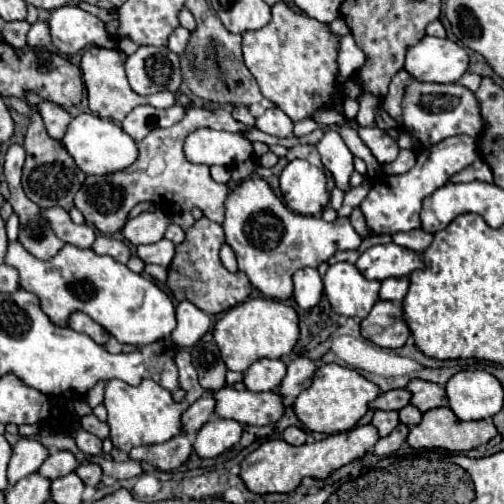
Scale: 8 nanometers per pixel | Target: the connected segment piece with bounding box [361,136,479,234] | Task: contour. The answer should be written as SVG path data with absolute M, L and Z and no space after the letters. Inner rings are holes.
M451 136L429 148L423 148L417 154L415 166L399 176L381 176L373 182L367 198L361 202L361 210L365 214L367 226L375 234L395 234L409 232L421 228L421 204L429 198L437 188L445 186L449 178L461 170L465 170L473 160L477 160L477 138L471 136Z

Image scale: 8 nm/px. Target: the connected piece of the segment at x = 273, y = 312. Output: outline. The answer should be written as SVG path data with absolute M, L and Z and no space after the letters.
M251 298L223 314L223 318L215 324L213 338L225 366L235 372L245 372L257 360L287 356L299 340L297 322L297 314L291 306L279 304L271 298Z

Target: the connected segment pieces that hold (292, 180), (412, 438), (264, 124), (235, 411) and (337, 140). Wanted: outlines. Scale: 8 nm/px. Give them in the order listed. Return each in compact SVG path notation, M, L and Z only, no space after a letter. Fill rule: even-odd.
M291 160L281 172L281 192L285 204L305 216L319 216L329 206L325 172L307 160Z
M433 408L433 410L423 414L421 424L411 428L411 432L407 436L407 444L415 450L419 450L419 448L441 448L441 450L449 450L449 452L467 452L467 450L473 450L481 444L487 444L495 434L497 434L497 428L491 420L489 422L487 420L463 422L463 420L457 420L457 416L451 408Z
M271 108L265 110L255 124L261 132L277 136L277 138L287 138L293 134L293 120L279 108Z
M221 388L215 392L217 398L217 416L233 418L243 426L265 426L283 418L285 406L283 396L277 390L269 392L251 392Z
M327 130L321 138L321 142L317 144L317 150L321 154L323 166L333 174L337 188L347 192L351 188L349 180L351 180L351 174L355 172L355 168L353 168L353 154L349 152L347 144L341 140L339 132Z

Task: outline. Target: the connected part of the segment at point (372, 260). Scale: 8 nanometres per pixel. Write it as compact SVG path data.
M377 244L365 250L355 262L359 272L369 280L387 280L391 276L409 276L413 270L425 268L419 252L397 244Z

